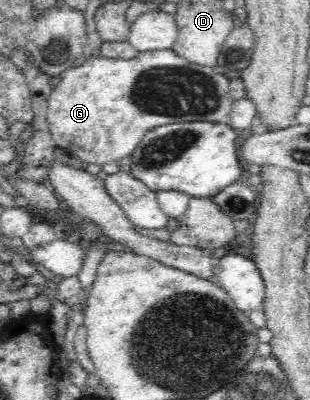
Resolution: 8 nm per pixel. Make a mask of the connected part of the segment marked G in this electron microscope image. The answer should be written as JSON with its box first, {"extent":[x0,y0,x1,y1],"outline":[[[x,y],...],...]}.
{"extent":[46,49,233,166],"outline":[[[173,49],[155,50],[152,52],[140,52],[131,59],[115,59],[95,55],[84,61],[81,66],[69,68],[56,78],[57,84],[53,86],[51,94],[47,100],[46,119],[49,125],[49,131],[52,135],[55,146],[70,152],[76,158],[80,158],[86,164],[96,164],[96,166],[104,166],[105,164],[120,164],[122,158],[131,158],[133,152],[138,148],[143,136],[155,128],[166,126],[168,124],[190,123],[198,121],[207,121],[214,123],[227,123],[230,116],[233,98],[229,95],[229,78],[225,75],[216,73],[210,67],[200,66],[186,62],[182,57],[176,55]]]}

